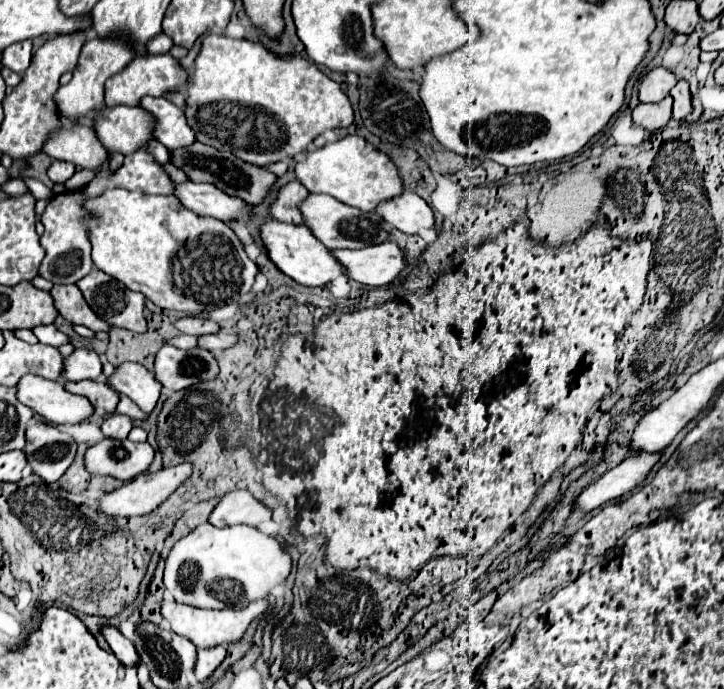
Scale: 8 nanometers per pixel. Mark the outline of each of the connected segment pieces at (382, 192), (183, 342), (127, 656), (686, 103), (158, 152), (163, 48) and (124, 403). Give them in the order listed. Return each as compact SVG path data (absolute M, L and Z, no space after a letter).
M351 134L333 144L325 144L323 148L309 152L305 160L295 166L299 182L313 194L329 194L347 206L355 206L363 212L375 210L383 200L391 200L391 196L399 196L405 190L403 178L399 174L397 164L389 154L369 148L369 142L363 136Z
M177 336L177 338L171 338L167 344L173 344L173 346L177 346L177 348L185 348L185 350L189 350L189 348L195 348L197 346L197 336Z
M107 626L107 628L103 628L103 634L105 634L105 638L107 638L107 642L109 642L111 650L113 650L113 654L115 654L125 666L133 666L133 668L135 668L135 666L141 662L137 650L135 650L135 646L133 646L133 642L127 640L117 628Z
M679 80L679 84L671 90L673 96L673 118L675 120L683 120L687 114L691 114L693 110L693 96L689 92L689 82L687 80Z
M151 140L149 142L149 146L147 146L147 152L151 152L159 162L163 162L163 164L167 164L170 162L171 155L167 146L163 146L161 142L157 142L157 140Z
M159 34L159 36L155 36L153 40L149 40L147 52L149 52L149 54L167 54L167 52L171 50L171 46L173 46L171 38L169 38L167 34Z
M121 396L121 402L119 402L119 406L117 406L117 412L129 416L131 420L147 420L147 418L149 418L149 414L141 412L139 406L137 406L133 400L129 400L127 396Z

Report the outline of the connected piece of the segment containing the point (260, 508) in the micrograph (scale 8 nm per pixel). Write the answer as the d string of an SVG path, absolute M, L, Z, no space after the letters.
M235 490L219 500L219 504L209 516L209 522L221 528L233 526L233 524L259 526L261 522L267 522L269 518L271 518L271 508L267 508L247 490Z

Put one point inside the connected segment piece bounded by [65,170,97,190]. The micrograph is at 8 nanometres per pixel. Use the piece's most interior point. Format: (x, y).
(81, 177)

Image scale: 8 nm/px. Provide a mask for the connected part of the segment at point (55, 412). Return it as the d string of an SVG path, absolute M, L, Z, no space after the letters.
M27 374L19 380L17 384L17 398L35 410L35 414L43 416L47 422L51 424L79 424L87 418L93 416L95 408L91 408L89 400L85 396L73 396L71 392L67 392L63 388L61 382L55 382L55 380L47 380L47 378L41 378L41 376L35 376L35 374Z

